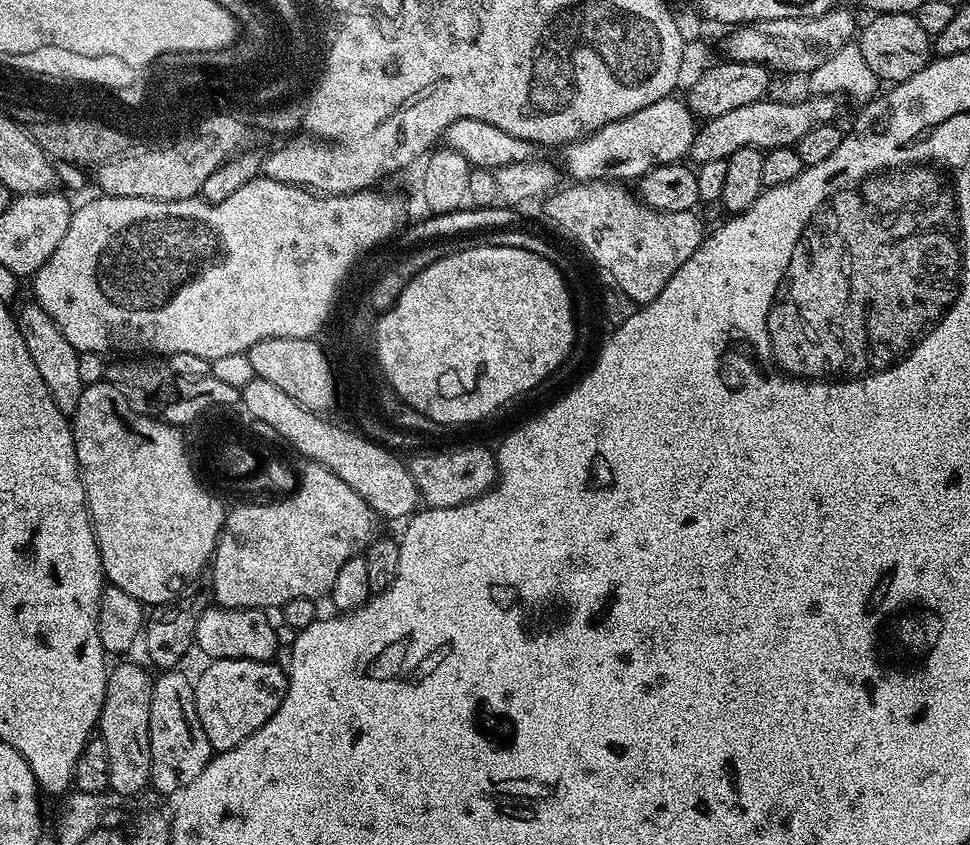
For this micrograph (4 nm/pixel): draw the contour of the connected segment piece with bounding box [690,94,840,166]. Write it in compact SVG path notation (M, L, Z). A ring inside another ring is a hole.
M809 95L809 100L792 100L783 104L780 100L765 98L750 106L738 106L738 110L729 110L726 114L718 114L718 118L703 121L696 129L696 137L692 143L690 160L699 166L706 162L727 160L734 150L743 148L787 148L795 146L815 124L831 124L837 119L840 108L836 105L835 95Z

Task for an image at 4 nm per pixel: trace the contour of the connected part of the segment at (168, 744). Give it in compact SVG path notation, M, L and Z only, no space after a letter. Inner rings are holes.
M164 670L152 681L150 698L150 766L151 787L160 792L179 794L212 761L214 753L202 722L198 722L196 689L180 670Z

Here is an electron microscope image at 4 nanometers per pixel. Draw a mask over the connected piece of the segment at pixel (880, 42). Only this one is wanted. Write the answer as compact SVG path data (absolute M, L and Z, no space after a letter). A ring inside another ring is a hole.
M882 12L871 17L868 25L858 32L858 43L866 63L874 70L880 82L889 85L900 84L906 78L914 78L934 59L934 40L918 26L915 15L911 12Z

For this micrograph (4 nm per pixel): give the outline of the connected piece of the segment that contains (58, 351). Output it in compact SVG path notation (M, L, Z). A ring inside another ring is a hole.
M35 302L24 304L15 313L16 324L20 327L22 338L26 342L26 350L30 350L30 358L34 358L34 366L38 366L38 374L42 374L42 382L46 382L46 390L50 390L50 398L54 398L54 406L62 410L62 414L71 418L78 410L78 398L82 398L84 383L78 370L80 353L70 342L66 342L66 334L58 330L58 326Z

